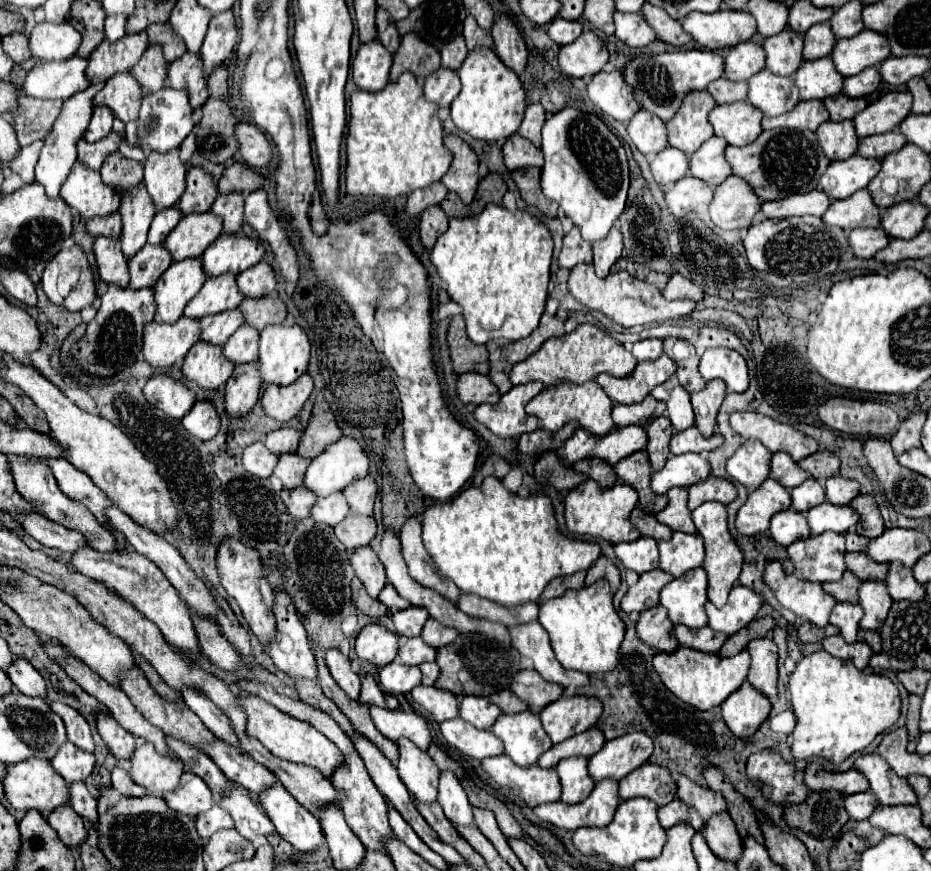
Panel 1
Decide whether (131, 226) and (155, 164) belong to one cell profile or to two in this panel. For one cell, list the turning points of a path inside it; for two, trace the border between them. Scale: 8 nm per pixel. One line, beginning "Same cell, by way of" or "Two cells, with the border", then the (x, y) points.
Two cells, with the border (143, 183), (146, 187), (146, 190), (148, 191), (148, 194), (150, 195), (150, 198), (152, 198), (153, 205), (157, 208), (157, 211)

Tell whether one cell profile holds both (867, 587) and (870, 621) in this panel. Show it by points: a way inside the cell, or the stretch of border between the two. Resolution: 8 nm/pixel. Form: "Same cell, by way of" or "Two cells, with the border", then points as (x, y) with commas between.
Same cell, by way of (874, 604)

